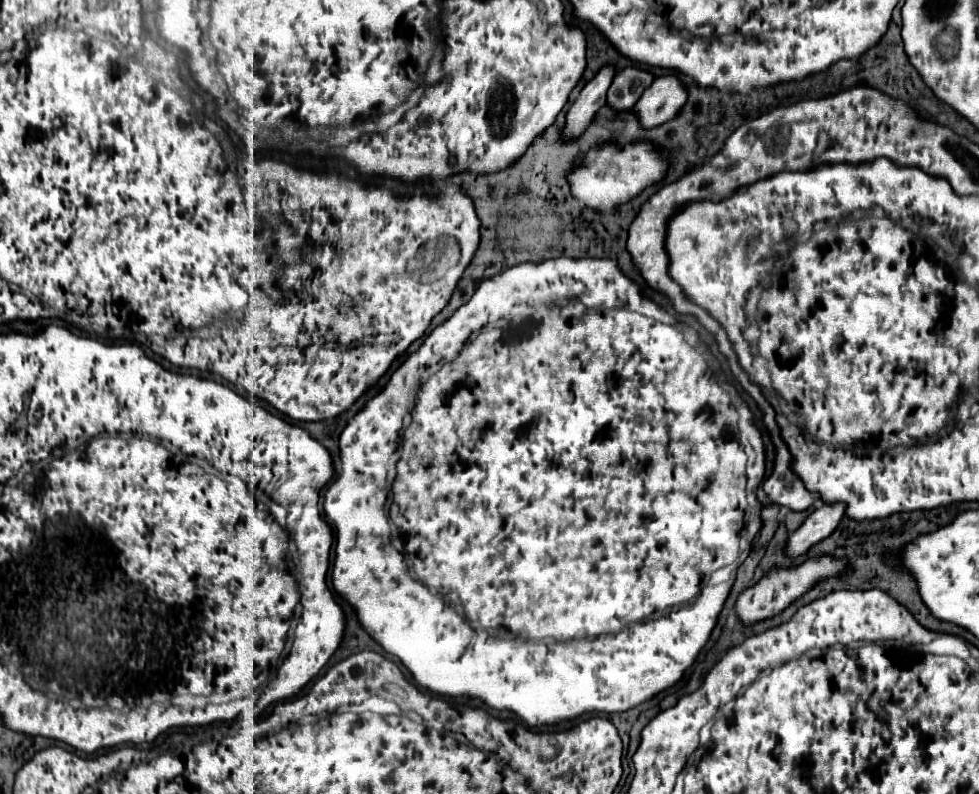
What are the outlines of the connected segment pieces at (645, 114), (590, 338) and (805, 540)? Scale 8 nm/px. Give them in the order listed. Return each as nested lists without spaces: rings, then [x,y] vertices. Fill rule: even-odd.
[[[675,75],[657,77],[641,95],[633,113],[643,129],[659,127],[671,121],[687,101],[687,91]]]
[[[557,257],[557,259],[547,259],[541,263],[527,262],[515,265],[515,267],[507,269],[507,271],[503,271],[501,275],[495,275],[495,277],[489,277],[489,279],[481,281],[481,285],[477,287],[473,299],[471,299],[469,303],[465,303],[463,307],[459,307],[459,309],[455,311],[455,315],[453,315],[451,319],[447,319],[441,327],[437,327],[437,329],[425,339],[425,343],[421,345],[421,349],[419,349],[417,353],[413,353],[413,355],[393,373],[393,377],[389,379],[387,387],[385,387],[377,397],[373,397],[371,401],[367,401],[365,409],[361,409],[361,411],[349,421],[349,425],[343,429],[343,433],[341,433],[341,437],[339,437],[341,475],[332,482],[331,486],[328,486],[328,489],[325,491],[325,501],[323,501],[325,517],[327,517],[329,523],[335,527],[335,535],[337,535],[337,547],[335,547],[335,553],[337,553],[337,555],[335,555],[335,565],[333,565],[333,587],[355,607],[357,617],[359,617],[359,623],[363,625],[363,629],[365,629],[387,653],[399,657],[401,663],[413,673],[413,677],[417,679],[419,685],[423,685],[423,687],[427,687],[429,691],[435,691],[435,693],[439,693],[439,695],[449,695],[449,697],[459,697],[459,695],[479,697],[479,699],[485,701],[491,709],[499,709],[499,711],[505,709],[505,703],[507,703],[507,699],[509,699],[509,693],[517,693],[517,695],[513,695],[513,697],[515,697],[515,711],[517,711],[515,715],[517,715],[519,719],[527,721],[527,725],[537,727],[537,725],[555,725],[555,723],[561,723],[561,721],[573,721],[573,719],[577,719],[579,715],[593,713],[593,711],[603,711],[603,713],[629,711],[629,709],[637,707],[639,703],[643,703],[643,701],[651,699],[653,695],[657,695],[657,689],[665,691],[665,689],[673,687],[679,679],[683,679],[685,669],[689,669],[689,667],[693,665],[693,661],[697,659],[699,653],[693,653],[693,649],[699,649],[699,651],[701,651],[703,645],[707,643],[709,633],[711,633],[711,629],[715,627],[717,617],[719,617],[719,613],[721,613],[721,609],[723,609],[723,603],[725,603],[725,599],[727,599],[727,595],[729,595],[729,589],[731,589],[731,581],[723,581],[723,583],[719,583],[719,585],[707,585],[707,583],[709,583],[709,577],[711,577],[713,571],[717,571],[717,569],[721,569],[721,567],[731,565],[731,563],[737,561],[737,555],[739,555],[739,539],[741,539],[739,563],[743,563],[745,557],[749,555],[749,553],[745,553],[745,549],[751,549],[751,541],[753,541],[755,533],[761,529],[761,515],[759,515],[759,513],[761,513],[761,505],[759,505],[759,501],[755,501],[755,491],[757,491],[759,483],[761,483],[763,477],[765,477],[765,447],[763,441],[761,441],[759,431],[757,431],[755,425],[753,425],[753,419],[751,419],[751,413],[749,413],[745,401],[735,395],[735,397],[733,397],[733,405],[735,405],[735,407],[731,405],[729,395],[717,385],[717,381],[713,381],[713,375],[711,375],[711,371],[709,371],[709,367],[707,367],[703,355],[699,355],[691,345],[687,345],[685,339],[683,339],[683,335],[681,335],[675,327],[663,325],[663,323],[651,319],[651,317],[657,317],[657,311],[659,311],[659,307],[642,296],[641,291],[639,291],[639,285],[633,283],[633,281],[629,281],[629,279],[619,271],[619,267],[617,267],[615,261],[605,261],[605,259],[573,261],[573,259],[567,259],[567,257]],[[519,305],[537,305],[537,309],[529,309],[529,311],[521,313]],[[545,305],[549,305],[549,307],[551,307],[551,305],[561,305],[561,309],[557,309],[557,313],[561,313],[561,317],[549,317],[549,307],[545,307]],[[425,371],[430,374],[435,373],[435,375],[431,375],[431,377],[421,385],[423,382],[422,375]],[[735,409],[743,411],[739,427],[743,427],[743,423],[749,423],[749,429],[747,429],[747,431],[749,431],[749,433],[747,433],[747,435],[749,435],[749,437],[747,437],[747,445],[749,445],[750,450],[748,452],[748,462],[747,455],[745,455],[745,451],[743,451],[743,447],[741,447],[741,443],[739,443],[739,439],[737,439],[737,419],[739,419],[739,415],[737,415]],[[409,413],[411,413],[411,423],[409,423],[409,427],[403,431],[403,453],[401,453],[401,461],[397,463],[397,477],[395,477],[395,481],[393,481],[393,485],[391,485],[391,491],[393,491],[393,497],[395,497],[395,503],[391,505],[391,521],[405,531],[405,535],[407,535],[407,537],[405,537],[405,549],[407,549],[407,553],[411,555],[411,561],[413,561],[413,565],[415,565],[415,573],[419,575],[419,579],[421,579],[425,585],[421,585],[421,581],[415,581],[413,577],[409,577],[409,571],[405,569],[405,561],[403,561],[403,557],[401,557],[401,553],[399,553],[404,550],[403,542],[399,537],[391,540],[389,511],[385,509],[387,501],[387,471],[389,471],[391,460],[400,458],[400,455],[396,454],[399,449],[397,446],[401,443],[399,431],[401,431],[401,423],[403,423],[405,415],[409,415]],[[747,503],[749,503],[749,507],[751,507],[751,517],[747,519],[747,525],[745,525],[745,513],[749,513]],[[429,587],[435,589],[437,593],[441,593],[447,601],[459,601],[459,603],[465,607],[467,619],[469,619],[469,621],[477,621],[479,627],[471,627],[471,623],[465,621],[463,615],[457,615],[455,609],[453,609],[449,603],[446,603],[441,597],[432,595],[431,591],[429,591]],[[491,627],[509,629],[509,633],[513,631],[513,633],[517,633],[517,635],[521,635],[521,637],[525,637],[525,639],[545,639],[545,637],[553,637],[553,639],[545,639],[545,641],[523,641],[523,639],[519,639],[519,637],[499,637],[499,635],[495,635],[495,631],[491,631],[491,633],[487,631],[487,629],[491,629]]]
[[[819,505],[805,521],[803,525],[789,535],[785,545],[785,555],[789,559],[807,555],[813,545],[823,541],[831,535],[831,531],[839,525],[841,517],[845,515],[843,505]]]

